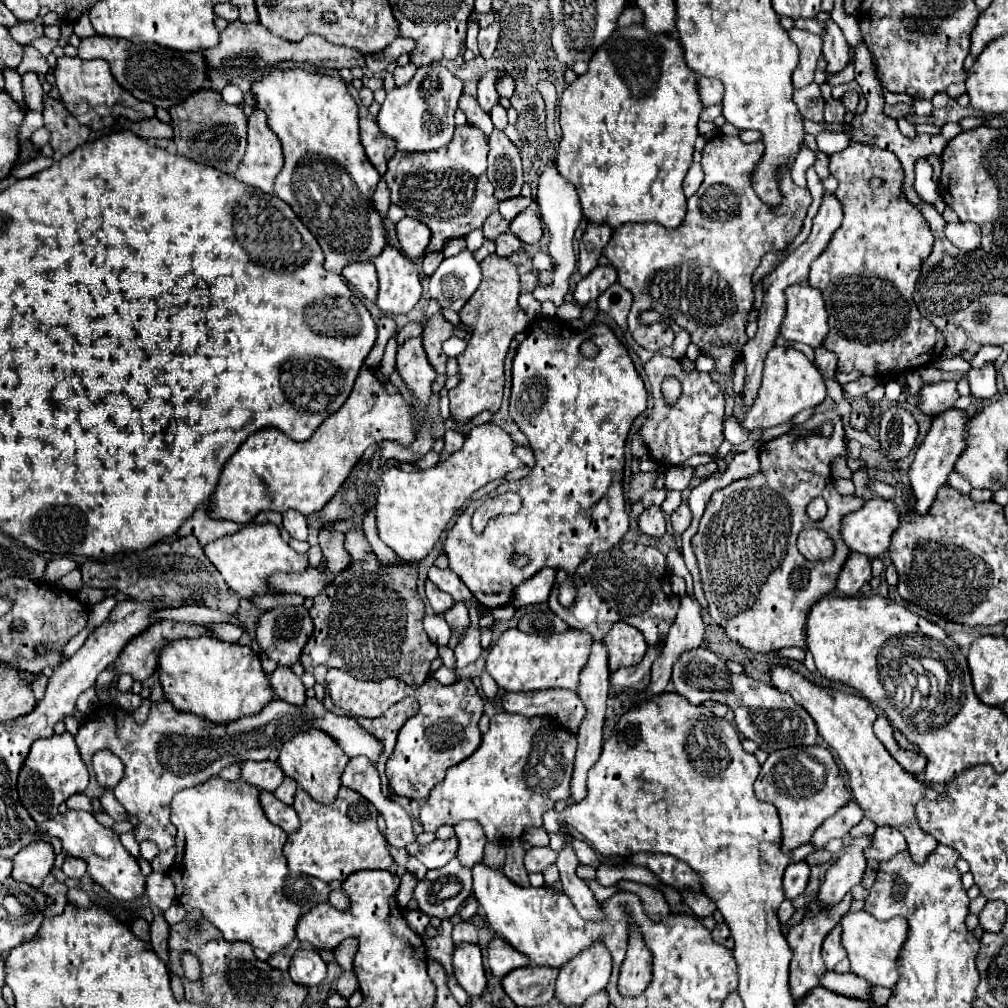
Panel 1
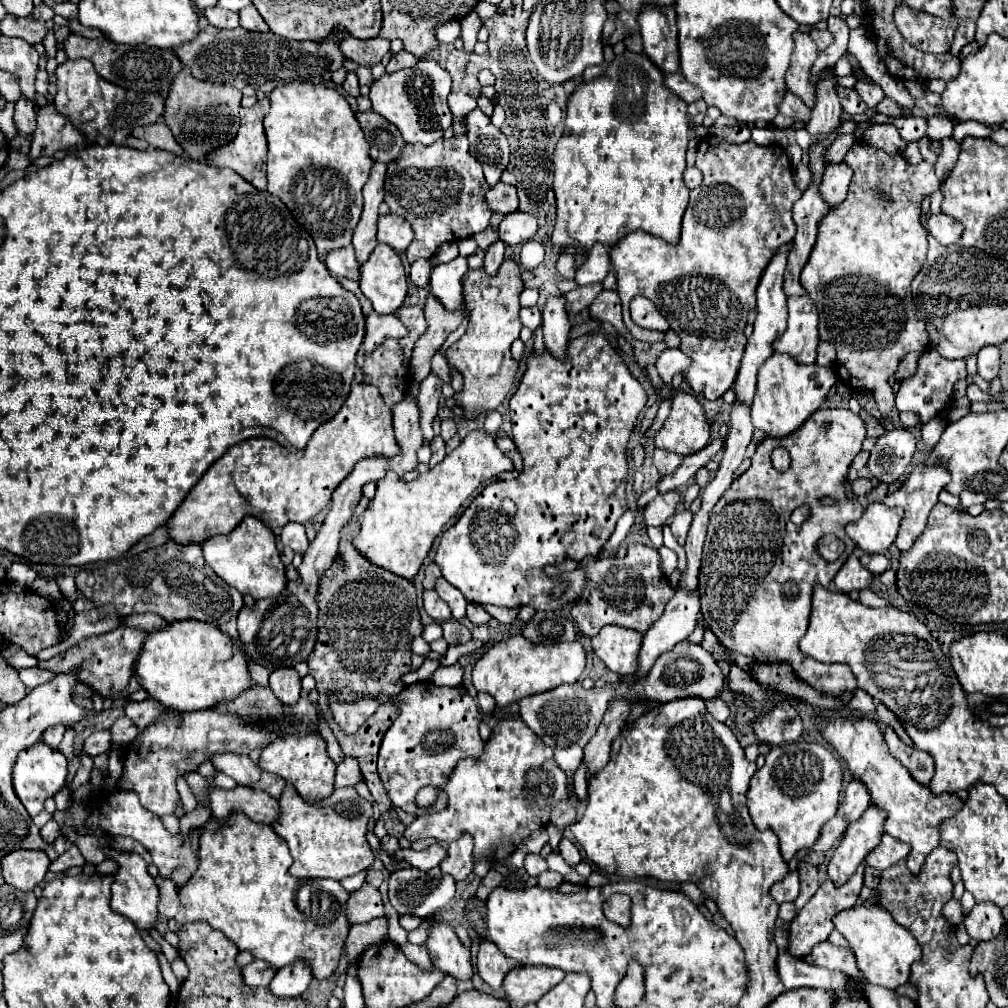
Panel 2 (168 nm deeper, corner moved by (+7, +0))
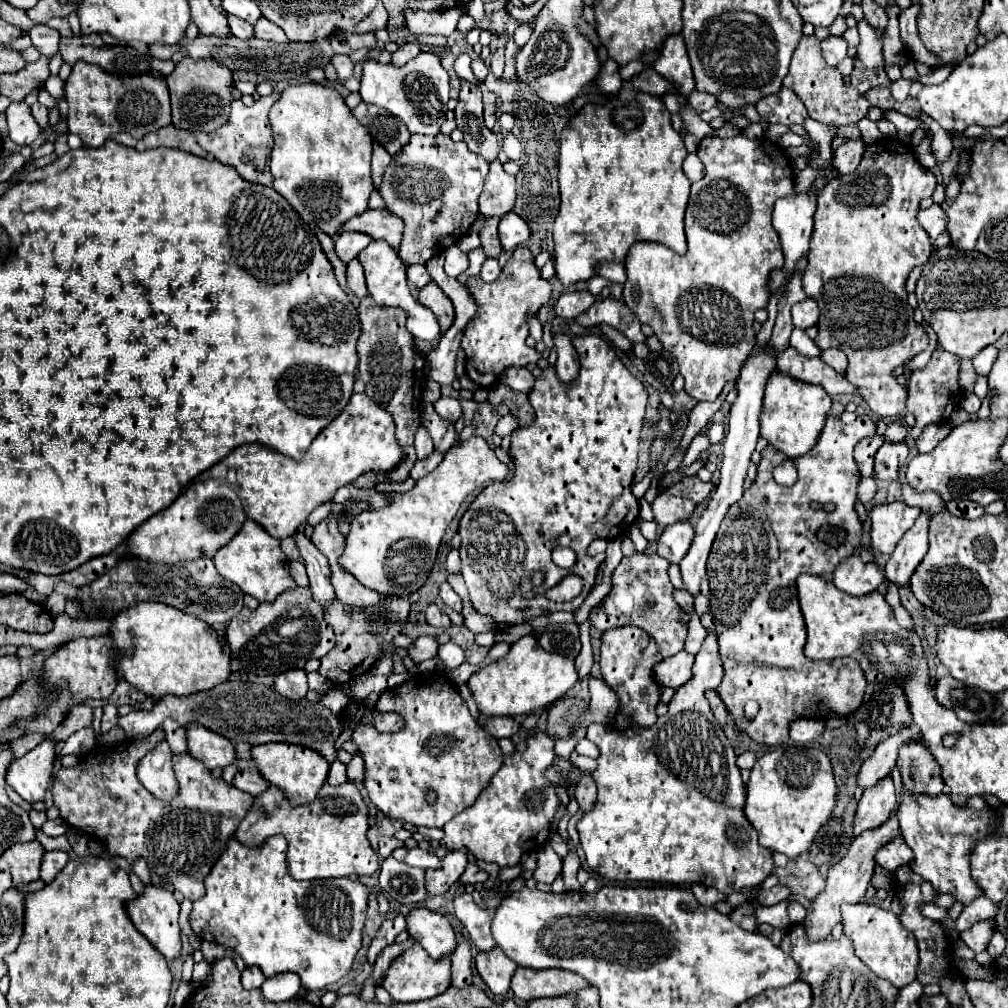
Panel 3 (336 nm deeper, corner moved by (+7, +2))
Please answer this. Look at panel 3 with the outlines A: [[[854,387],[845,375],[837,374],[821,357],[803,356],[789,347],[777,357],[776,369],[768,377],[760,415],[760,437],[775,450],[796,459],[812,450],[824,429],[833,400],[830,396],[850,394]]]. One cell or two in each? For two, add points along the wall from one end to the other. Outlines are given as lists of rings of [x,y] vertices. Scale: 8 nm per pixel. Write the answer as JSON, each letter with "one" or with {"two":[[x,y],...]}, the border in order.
{"A":{"two":[[775,371],[780,371],[799,381],[817,384],[829,396]]}}

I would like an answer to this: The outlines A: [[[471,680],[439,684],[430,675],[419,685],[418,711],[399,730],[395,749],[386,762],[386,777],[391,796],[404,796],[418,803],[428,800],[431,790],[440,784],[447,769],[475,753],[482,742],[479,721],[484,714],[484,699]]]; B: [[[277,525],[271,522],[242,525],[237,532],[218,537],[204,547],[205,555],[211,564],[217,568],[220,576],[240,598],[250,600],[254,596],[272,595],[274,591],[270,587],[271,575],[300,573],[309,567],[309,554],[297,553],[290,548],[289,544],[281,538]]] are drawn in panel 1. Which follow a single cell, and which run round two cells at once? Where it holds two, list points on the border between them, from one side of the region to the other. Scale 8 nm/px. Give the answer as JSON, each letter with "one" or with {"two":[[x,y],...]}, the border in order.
{"A":"one","B":"one"}

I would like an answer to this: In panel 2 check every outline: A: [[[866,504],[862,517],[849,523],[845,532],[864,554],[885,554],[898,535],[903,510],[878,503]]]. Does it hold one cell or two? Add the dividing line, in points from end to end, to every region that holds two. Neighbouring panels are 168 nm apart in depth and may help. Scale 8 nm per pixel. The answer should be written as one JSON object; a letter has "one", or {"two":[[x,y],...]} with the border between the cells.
{"A":"one"}

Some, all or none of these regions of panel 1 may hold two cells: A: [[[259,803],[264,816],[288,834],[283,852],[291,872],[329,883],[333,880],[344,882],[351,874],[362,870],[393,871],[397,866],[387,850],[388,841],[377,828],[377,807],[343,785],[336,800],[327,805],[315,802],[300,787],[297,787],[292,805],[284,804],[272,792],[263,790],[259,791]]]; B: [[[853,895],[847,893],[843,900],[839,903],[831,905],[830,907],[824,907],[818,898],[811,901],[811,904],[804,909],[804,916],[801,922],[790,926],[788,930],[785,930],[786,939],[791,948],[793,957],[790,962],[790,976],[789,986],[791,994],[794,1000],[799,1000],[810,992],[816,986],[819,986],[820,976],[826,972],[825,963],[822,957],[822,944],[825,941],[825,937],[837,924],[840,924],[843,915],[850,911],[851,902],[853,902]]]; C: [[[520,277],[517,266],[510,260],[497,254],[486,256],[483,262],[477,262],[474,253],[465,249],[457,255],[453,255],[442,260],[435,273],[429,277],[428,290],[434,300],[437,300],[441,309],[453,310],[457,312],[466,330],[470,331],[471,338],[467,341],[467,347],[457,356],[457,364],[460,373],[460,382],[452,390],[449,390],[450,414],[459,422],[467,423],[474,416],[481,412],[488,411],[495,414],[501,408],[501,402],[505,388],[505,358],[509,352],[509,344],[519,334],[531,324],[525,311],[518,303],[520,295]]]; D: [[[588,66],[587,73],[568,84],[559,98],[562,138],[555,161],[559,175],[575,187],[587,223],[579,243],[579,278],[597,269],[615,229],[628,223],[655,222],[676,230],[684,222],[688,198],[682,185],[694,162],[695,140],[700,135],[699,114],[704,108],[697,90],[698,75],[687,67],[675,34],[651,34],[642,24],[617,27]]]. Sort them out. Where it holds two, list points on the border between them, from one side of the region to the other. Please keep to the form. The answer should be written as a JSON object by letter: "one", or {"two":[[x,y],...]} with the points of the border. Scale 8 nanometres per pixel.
{"A":{"two":[[292,804],[299,824],[296,830],[288,834]]},"B":"one","C":{"two":[[480,262],[481,278],[479,283],[458,313]]},"D":{"two":[[587,223],[603,224],[609,226],[612,230]]}}

